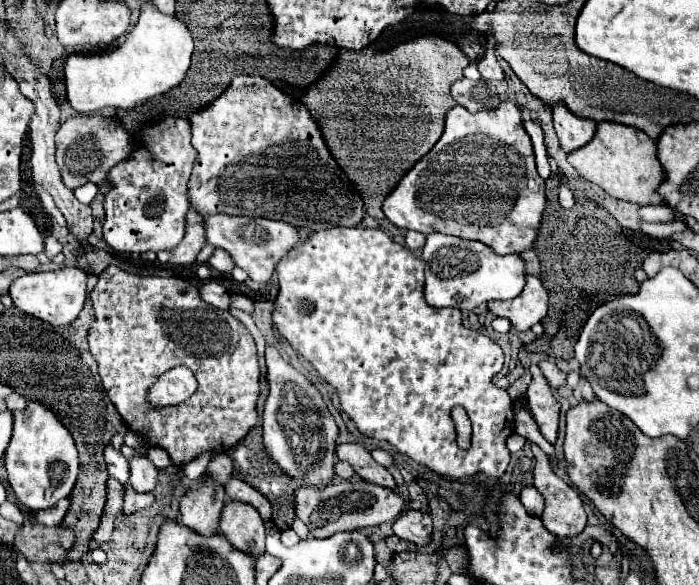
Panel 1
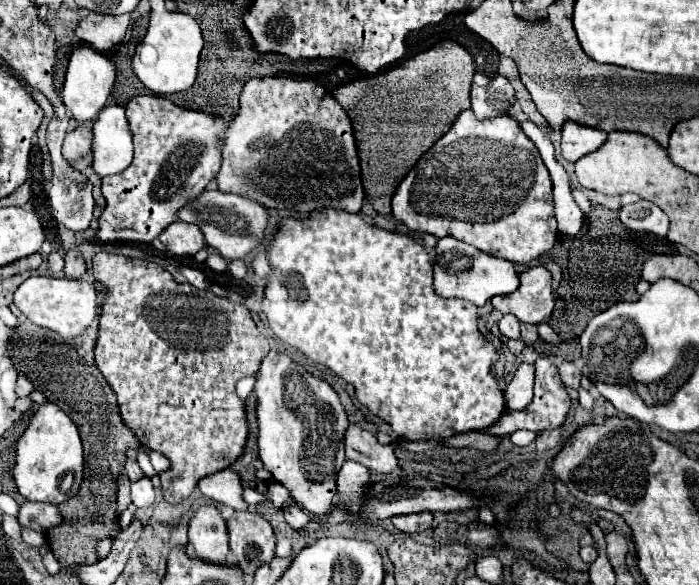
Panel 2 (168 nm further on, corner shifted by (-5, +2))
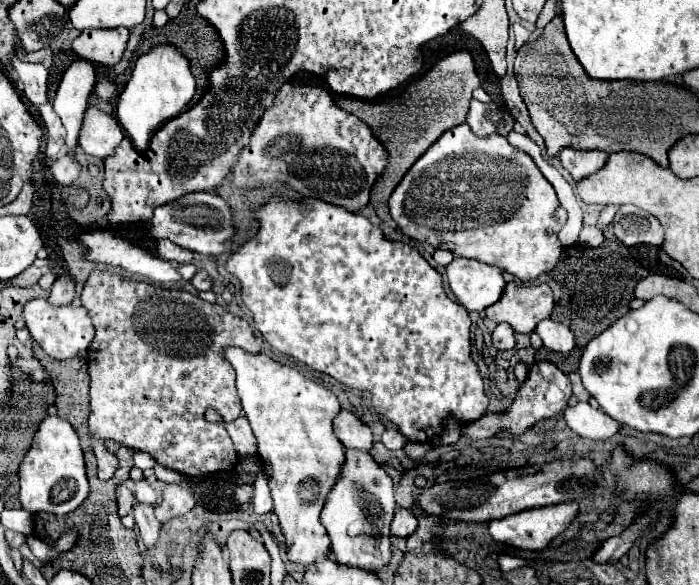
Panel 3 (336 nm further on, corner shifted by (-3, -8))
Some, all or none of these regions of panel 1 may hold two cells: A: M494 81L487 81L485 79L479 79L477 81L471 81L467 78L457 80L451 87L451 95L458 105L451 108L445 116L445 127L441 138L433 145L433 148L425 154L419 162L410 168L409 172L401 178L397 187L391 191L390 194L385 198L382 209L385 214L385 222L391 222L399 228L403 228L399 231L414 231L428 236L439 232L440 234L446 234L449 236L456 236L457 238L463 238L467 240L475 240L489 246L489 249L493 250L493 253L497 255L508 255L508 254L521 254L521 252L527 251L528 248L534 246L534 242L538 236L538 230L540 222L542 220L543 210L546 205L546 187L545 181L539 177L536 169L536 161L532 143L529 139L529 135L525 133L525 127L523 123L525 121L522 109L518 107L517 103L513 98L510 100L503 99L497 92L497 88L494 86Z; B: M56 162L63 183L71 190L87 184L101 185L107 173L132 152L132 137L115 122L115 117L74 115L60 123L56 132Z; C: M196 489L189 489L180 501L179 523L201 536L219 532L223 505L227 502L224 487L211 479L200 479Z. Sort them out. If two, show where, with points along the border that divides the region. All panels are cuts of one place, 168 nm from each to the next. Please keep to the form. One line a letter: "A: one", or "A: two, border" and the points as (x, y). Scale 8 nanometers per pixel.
A: two, border (503, 99), (496, 108), (473, 112), (462, 105), (458, 105)
B: one
C: one

